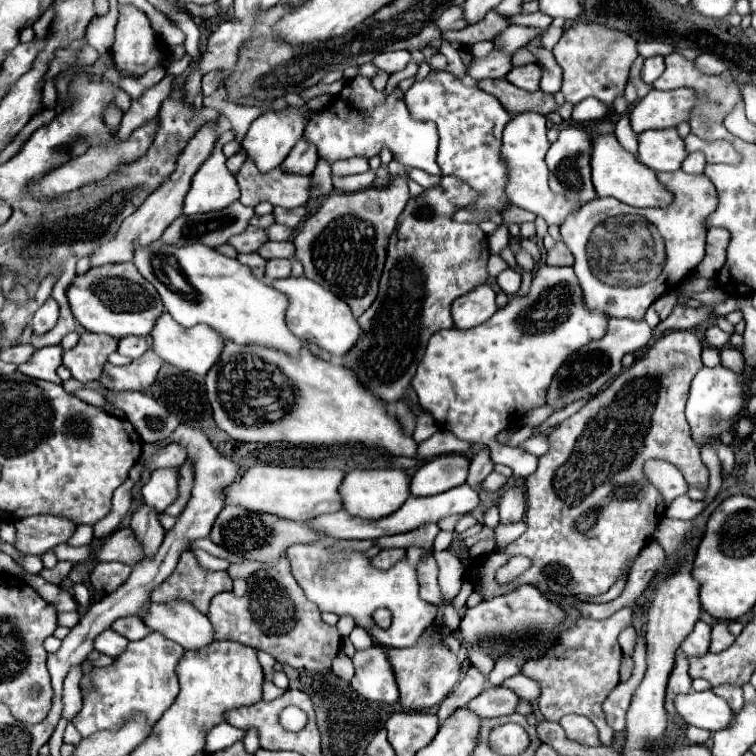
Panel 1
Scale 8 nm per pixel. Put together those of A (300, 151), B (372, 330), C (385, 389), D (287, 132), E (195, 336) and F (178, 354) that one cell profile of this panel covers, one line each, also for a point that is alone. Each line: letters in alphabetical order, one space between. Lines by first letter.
A
B C
D
E F

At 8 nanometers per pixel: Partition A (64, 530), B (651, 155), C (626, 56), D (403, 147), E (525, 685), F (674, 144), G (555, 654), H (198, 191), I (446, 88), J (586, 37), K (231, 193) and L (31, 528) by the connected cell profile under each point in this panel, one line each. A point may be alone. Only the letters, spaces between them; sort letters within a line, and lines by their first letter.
A L
B F
C J
D
E
G
H K
I

